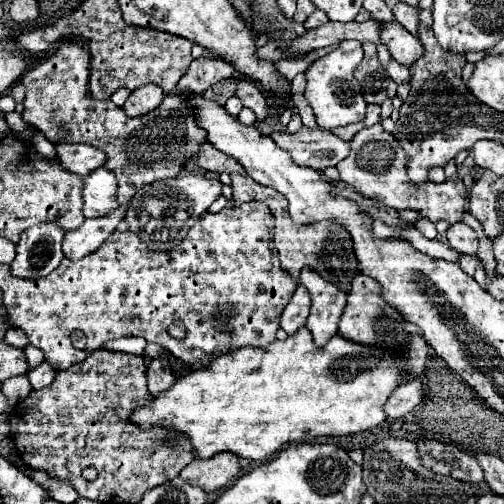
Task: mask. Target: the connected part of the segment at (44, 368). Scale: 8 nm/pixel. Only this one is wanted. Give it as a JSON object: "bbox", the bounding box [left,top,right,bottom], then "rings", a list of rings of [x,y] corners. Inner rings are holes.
{"bbox":[27,362,57,390],"rings":[[[41,362],[41,364],[39,364],[37,368],[33,368],[27,376],[29,376],[33,388],[39,390],[39,388],[43,388],[43,386],[49,386],[49,384],[53,382],[55,374],[57,374],[57,372],[55,372],[55,368],[51,368],[51,364]]]}

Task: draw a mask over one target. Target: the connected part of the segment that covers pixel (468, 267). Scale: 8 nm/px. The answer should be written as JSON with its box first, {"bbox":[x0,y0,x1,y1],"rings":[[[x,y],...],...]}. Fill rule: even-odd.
{"bbox":[459,254,479,276],"rings":[[[463,254],[459,266],[461,266],[463,272],[467,272],[469,276],[473,276],[475,270],[477,270],[477,266],[479,266],[479,258],[477,256],[469,256],[469,254]]]}

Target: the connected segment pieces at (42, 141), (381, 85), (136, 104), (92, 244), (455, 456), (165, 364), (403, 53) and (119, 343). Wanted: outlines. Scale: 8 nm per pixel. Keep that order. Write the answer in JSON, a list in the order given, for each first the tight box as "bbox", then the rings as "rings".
[{"bbox":[33,132,55,158],"rings":[[[41,132],[35,134],[33,146],[35,146],[35,150],[37,150],[39,154],[43,154],[43,156],[47,156],[47,158],[53,158],[53,156],[55,156],[55,146],[53,146]]]},{"bbox":[355,42,397,104],"rings":[[[367,42],[363,44],[363,60],[359,68],[355,68],[355,80],[361,86],[363,98],[369,104],[383,104],[387,98],[395,98],[397,84],[383,72],[383,66],[377,58],[377,46]]]},{"bbox":[123,84,163,118],"rings":[[[145,84],[143,88],[137,88],[135,92],[131,92],[131,96],[127,98],[125,106],[123,106],[123,112],[131,118],[137,118],[137,116],[143,116],[151,110],[155,110],[161,102],[163,102],[163,90],[155,84]]]},{"bbox":[63,204,129,260],"rings":[[[123,204],[115,212],[111,212],[109,216],[103,216],[103,218],[97,218],[97,220],[89,218],[89,220],[85,220],[83,228],[67,232],[65,240],[63,240],[65,258],[79,260],[81,256],[95,252],[107,240],[107,236],[111,236],[117,230],[117,224],[127,214],[127,206],[129,204]]]},{"bbox":[417,440,487,490],"rings":[[[419,440],[417,442],[423,464],[435,474],[445,474],[455,480],[463,480],[479,486],[483,490],[487,482],[483,480],[483,470],[475,456],[459,450],[455,444],[441,444],[437,440]]]},{"bbox":[147,354,175,396],"rings":[[[163,354],[161,358],[153,358],[147,366],[147,382],[149,382],[149,392],[153,396],[157,396],[159,392],[171,388],[171,384],[175,382],[175,376],[169,368],[169,360]]]},{"bbox":[381,22,423,66],"rings":[[[381,22],[381,44],[387,46],[389,54],[403,66],[411,66],[421,54],[423,46],[421,42],[411,36],[399,22]]]},{"bbox":[107,338,145,354],"rings":[[[119,338],[113,342],[107,342],[107,350],[119,350],[119,352],[131,352],[131,354],[143,354],[145,348],[145,340],[143,338]]]}]

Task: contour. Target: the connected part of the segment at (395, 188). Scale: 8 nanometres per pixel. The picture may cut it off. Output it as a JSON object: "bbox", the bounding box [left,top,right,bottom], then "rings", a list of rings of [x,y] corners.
{"bbox":[337,124,467,224],"rings":[[[375,124],[371,128],[363,128],[361,132],[355,134],[351,140],[351,152],[349,156],[337,166],[341,180],[355,188],[359,194],[373,198],[385,206],[391,206],[395,210],[415,210],[419,212],[419,218],[427,218],[431,222],[447,220],[449,224],[455,224],[463,218],[467,206],[467,188],[463,184],[463,178],[459,174],[453,174],[441,184],[433,184],[425,180],[421,186],[411,186],[409,176],[407,176],[407,154],[403,152],[401,144],[395,140],[393,134],[385,132],[381,124]]]}

